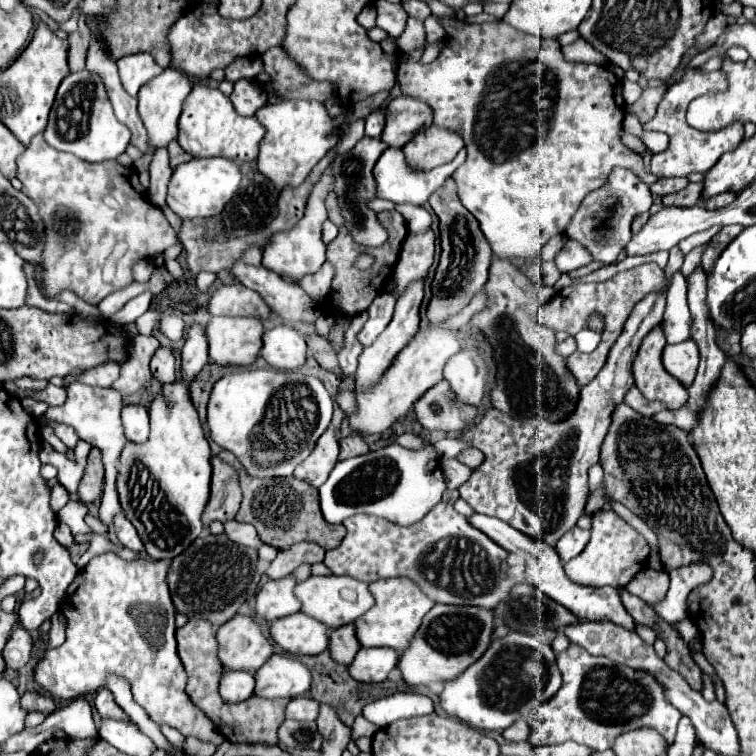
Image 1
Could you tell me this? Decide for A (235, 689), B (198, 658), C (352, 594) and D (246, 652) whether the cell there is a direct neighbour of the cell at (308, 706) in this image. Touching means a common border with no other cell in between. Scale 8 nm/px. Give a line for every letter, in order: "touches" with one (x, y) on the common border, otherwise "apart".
A: apart
B: touches (284, 709)
C: apart
D: apart

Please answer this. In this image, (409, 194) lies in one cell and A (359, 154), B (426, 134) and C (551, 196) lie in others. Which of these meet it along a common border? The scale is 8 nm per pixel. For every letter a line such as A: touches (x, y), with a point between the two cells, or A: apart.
A: touches (374, 174)
B: touches (427, 168)
C: touches (462, 164)

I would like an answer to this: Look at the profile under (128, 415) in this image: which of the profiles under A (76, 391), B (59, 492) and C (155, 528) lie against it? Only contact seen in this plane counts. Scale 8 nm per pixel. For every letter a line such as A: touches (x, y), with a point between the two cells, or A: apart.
A: touches (123, 425)
B: apart
C: touches (149, 430)

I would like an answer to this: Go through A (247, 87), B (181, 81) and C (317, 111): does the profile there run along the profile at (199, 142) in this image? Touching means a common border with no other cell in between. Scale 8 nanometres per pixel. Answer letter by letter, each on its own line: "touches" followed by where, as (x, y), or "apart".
A: touches (236, 110)
B: touches (181, 111)
C: touches (262, 136)

